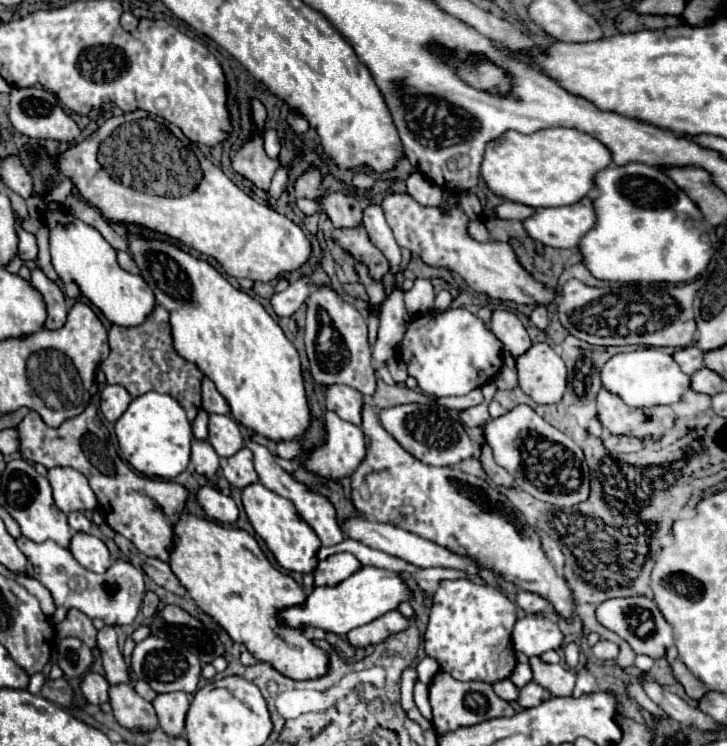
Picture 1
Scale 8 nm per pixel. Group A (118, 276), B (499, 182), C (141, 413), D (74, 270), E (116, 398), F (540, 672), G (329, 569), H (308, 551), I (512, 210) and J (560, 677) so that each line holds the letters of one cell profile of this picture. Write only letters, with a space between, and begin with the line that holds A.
A D
B
C
E
F J
G
H
I

